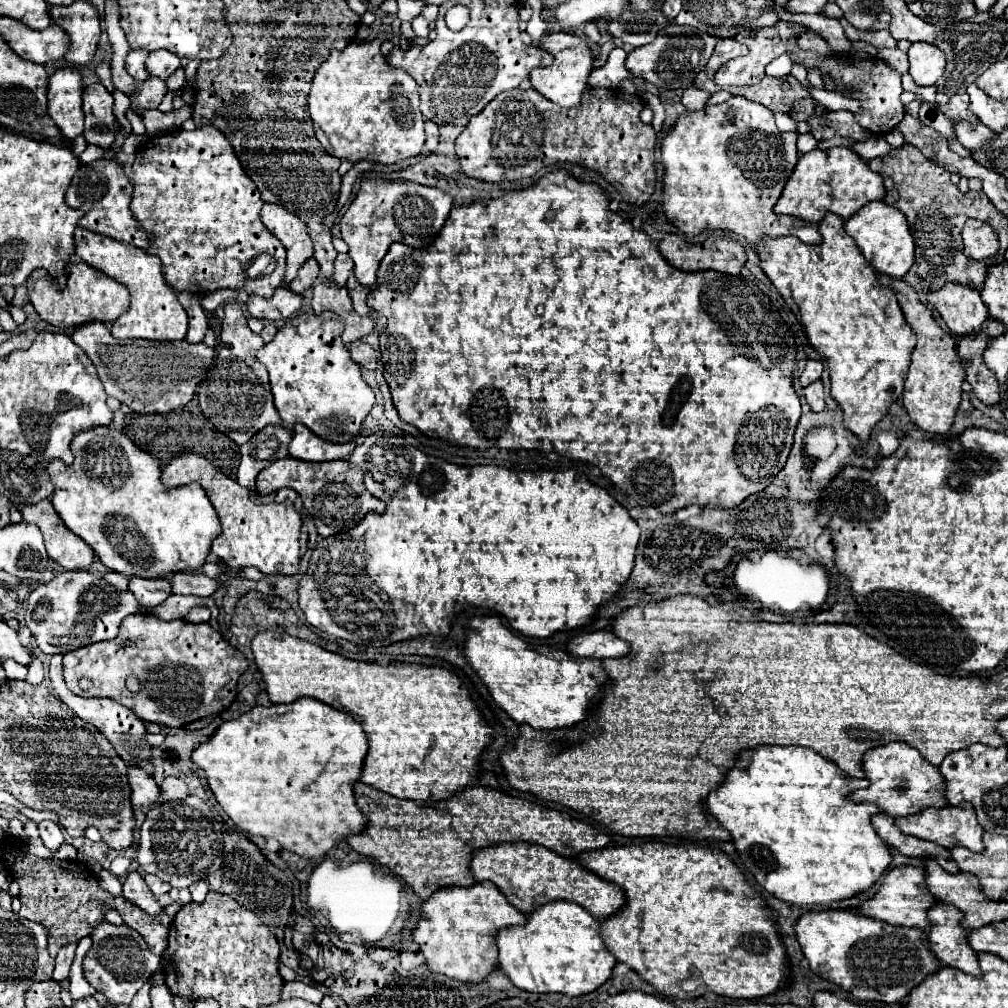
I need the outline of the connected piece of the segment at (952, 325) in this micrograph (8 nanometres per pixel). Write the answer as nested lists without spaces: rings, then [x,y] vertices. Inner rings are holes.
[[[945,283],[939,291],[929,291],[927,299],[941,313],[949,331],[957,337],[979,331],[987,319],[987,305],[973,287]]]

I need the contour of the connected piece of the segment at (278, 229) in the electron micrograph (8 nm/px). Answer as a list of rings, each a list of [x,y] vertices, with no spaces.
[[[275,203],[263,205],[261,221],[287,249],[287,269],[281,281],[281,287],[287,287],[295,279],[299,267],[313,255],[311,237],[297,215],[291,215]]]

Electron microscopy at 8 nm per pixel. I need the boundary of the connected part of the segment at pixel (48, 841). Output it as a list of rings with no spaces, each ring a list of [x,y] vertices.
[[[41,821],[39,823],[39,837],[43,839],[43,843],[49,851],[57,851],[63,843],[63,833],[61,833],[59,825],[53,821]]]

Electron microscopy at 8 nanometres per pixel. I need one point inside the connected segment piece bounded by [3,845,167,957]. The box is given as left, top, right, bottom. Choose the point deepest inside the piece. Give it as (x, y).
(63, 896)

